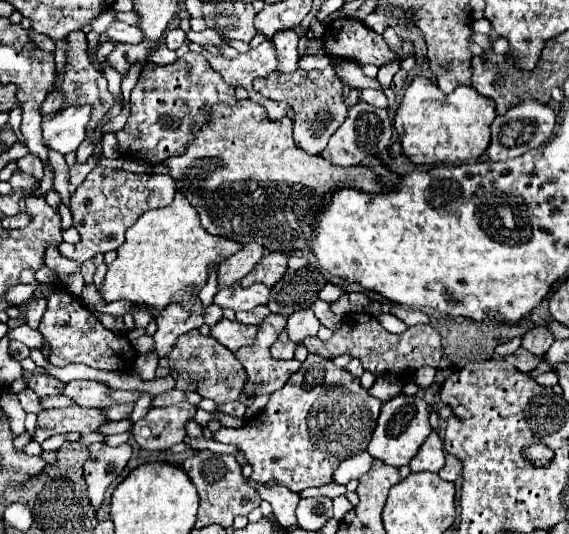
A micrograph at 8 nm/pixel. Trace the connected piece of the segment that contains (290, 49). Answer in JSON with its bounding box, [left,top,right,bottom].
[274,29,300,73]

